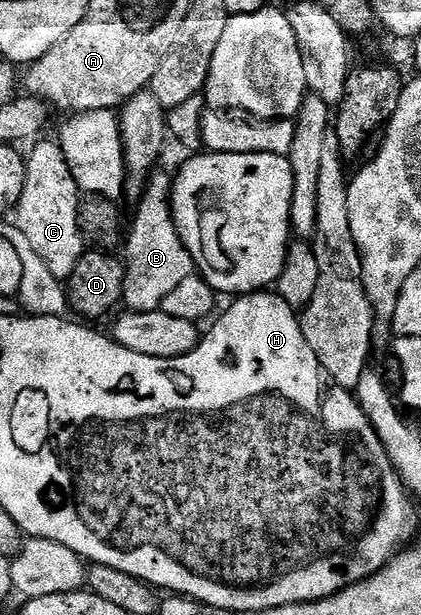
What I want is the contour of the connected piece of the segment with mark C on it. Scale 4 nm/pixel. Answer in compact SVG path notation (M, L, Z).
M36 141L35 151L31 155L28 153L25 158L27 175L17 207L17 228L22 232L23 240L30 243L49 271L53 272L53 276L66 280L73 268L77 268L77 260L81 260L85 253L85 243L77 228L77 208L81 191L73 180L73 172L69 172L65 152L59 147L58 141L43 141Z

